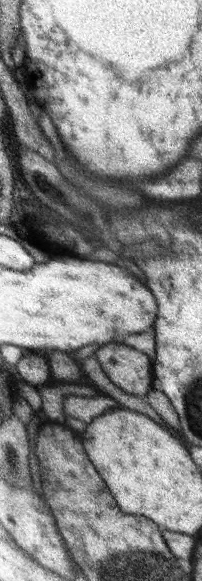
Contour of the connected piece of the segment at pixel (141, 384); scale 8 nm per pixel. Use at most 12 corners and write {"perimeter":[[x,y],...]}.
{"perimeter":[[118,342],[94,355],[124,392],[145,398],[153,357]]}

